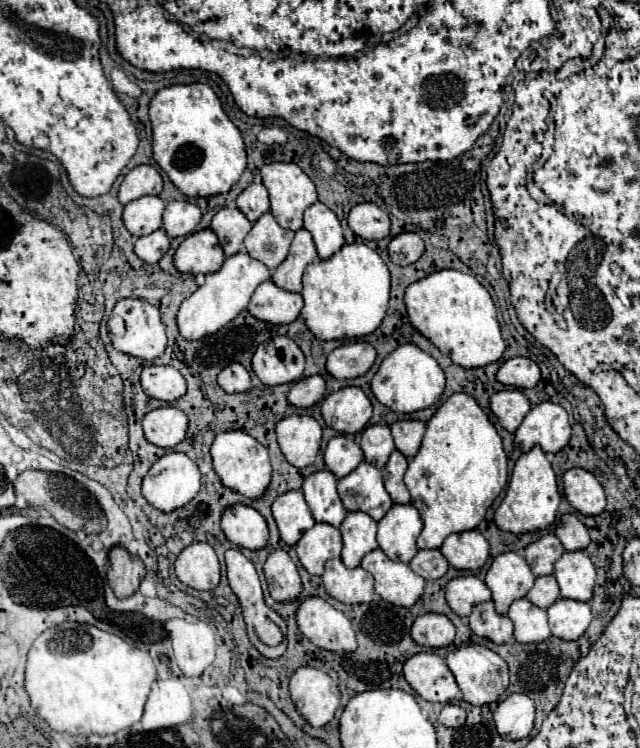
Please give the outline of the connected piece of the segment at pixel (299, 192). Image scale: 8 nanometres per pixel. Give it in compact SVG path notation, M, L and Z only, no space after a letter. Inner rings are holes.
M273 162L261 168L261 178L269 192L271 214L279 226L299 230L305 208L317 202L317 190L309 176L297 164Z

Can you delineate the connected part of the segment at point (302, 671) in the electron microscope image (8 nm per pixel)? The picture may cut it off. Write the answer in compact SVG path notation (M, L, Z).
M309 666L299 668L291 676L291 692L297 712L313 728L321 728L331 722L341 700L341 692L333 678Z

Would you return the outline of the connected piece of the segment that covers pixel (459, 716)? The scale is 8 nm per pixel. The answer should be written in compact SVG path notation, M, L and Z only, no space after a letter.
M445 704L439 714L439 724L447 728L461 728L465 724L465 710L457 704Z

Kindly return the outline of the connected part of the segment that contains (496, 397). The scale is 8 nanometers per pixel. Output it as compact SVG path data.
M501 390L491 394L489 408L507 432L515 432L525 414L531 410L531 404L519 390Z

